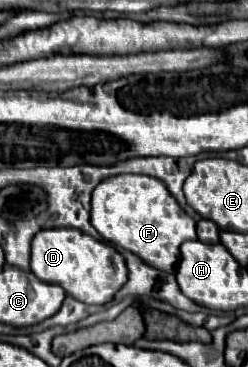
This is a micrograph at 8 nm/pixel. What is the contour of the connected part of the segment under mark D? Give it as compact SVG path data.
M44 229L32 239L30 271L40 281L60 285L68 295L86 305L106 305L114 299L116 291L128 281L124 257L108 243L98 241L76 229Z

